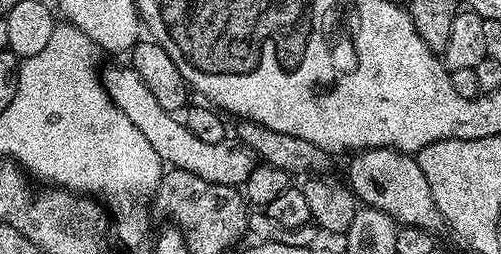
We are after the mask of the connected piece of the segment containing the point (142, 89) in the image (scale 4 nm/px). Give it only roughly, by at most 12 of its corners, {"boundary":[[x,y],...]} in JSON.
{"boundary":[[129,66],[101,77],[115,106],[172,169],[236,188],[257,158],[209,145],[161,108]]}

